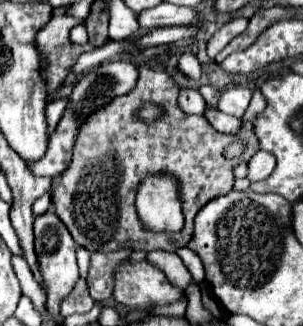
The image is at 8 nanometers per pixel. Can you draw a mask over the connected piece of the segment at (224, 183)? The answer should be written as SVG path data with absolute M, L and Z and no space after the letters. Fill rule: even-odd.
M144 64L138 72L138 84L132 92L114 98L104 110L98 110L84 122L74 146L74 160L52 186L54 212L70 230L74 242L90 252L114 252L120 248L176 252L186 246L194 232L196 212L212 198L228 194L234 184L232 168L246 162L258 150L258 140L250 128L256 114L266 108L266 98L260 90L254 90L252 102L242 118L242 132L236 136L236 142L244 142L246 146L244 154L228 160L224 158L224 150L234 142L234 138L216 132L204 116L186 116L178 108L178 88L172 78L164 74L160 64ZM146 102L162 108L162 118L152 124L138 118L138 112ZM146 174L170 174L180 182L186 224L178 234L150 234L138 228L134 198L138 182L142 182Z

